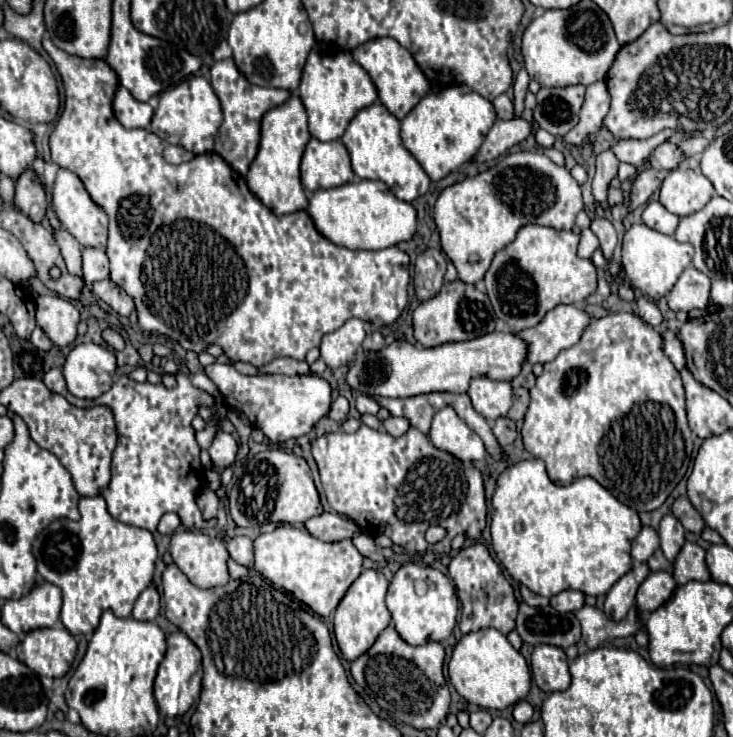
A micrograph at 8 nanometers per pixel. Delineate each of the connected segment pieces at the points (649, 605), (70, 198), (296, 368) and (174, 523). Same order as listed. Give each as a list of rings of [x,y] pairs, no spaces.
[[[652,572],[638,588],[636,594],[638,610],[644,614],[654,612],[674,594],[674,588],[676,588],[676,580],[672,578],[670,572]]]
[[[60,170],[56,176],[54,184],[54,194],[52,194],[52,206],[56,210],[56,216],[60,224],[82,244],[82,246],[92,246],[92,248],[104,248],[106,246],[106,236],[108,236],[108,216],[94,204],[90,194],[86,192],[82,180],[70,172],[70,170]]]
[[[276,358],[272,364],[264,366],[260,372],[264,374],[310,374],[310,366],[306,360],[294,360],[294,358]]]
[[[170,512],[170,514],[164,514],[164,516],[162,516],[162,520],[160,520],[160,524],[158,524],[158,532],[160,532],[160,534],[172,534],[178,526],[180,526],[178,516]]]

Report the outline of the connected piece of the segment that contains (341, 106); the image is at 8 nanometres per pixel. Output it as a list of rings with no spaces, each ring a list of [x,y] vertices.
[[[322,42],[314,44],[314,48],[310,50],[310,60],[304,66],[298,94],[308,114],[310,134],[318,140],[342,138],[354,114],[370,106],[378,98],[376,86],[372,84],[368,72],[352,58],[352,54],[348,50],[342,50],[332,44],[322,44]]]

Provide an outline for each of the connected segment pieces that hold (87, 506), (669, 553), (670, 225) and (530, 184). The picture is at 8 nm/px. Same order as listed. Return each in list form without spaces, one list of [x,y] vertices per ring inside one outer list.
[[[102,496],[94,498],[80,498],[80,520],[68,520],[60,518],[52,522],[32,544],[32,552],[38,562],[38,574],[48,580],[50,584],[58,586],[64,594],[64,606],[62,606],[62,624],[72,634],[92,634],[98,626],[98,620],[104,610],[112,610],[118,618],[128,618],[132,614],[134,602],[152,584],[154,576],[154,562],[158,558],[158,550],[154,544],[154,538],[148,530],[130,526],[124,522],[114,520],[106,510],[106,500]]]
[[[666,514],[660,522],[658,534],[660,534],[660,544],[662,544],[662,552],[664,552],[666,560],[670,564],[674,564],[674,560],[684,544],[684,526],[680,524],[678,518],[674,518],[672,514]]]
[[[650,202],[646,206],[646,210],[642,212],[642,222],[652,228],[652,230],[658,230],[662,234],[674,234],[676,226],[678,226],[678,216],[668,212],[660,202]]]
[[[542,150],[512,152],[506,158],[498,160],[492,168],[444,188],[444,192],[438,196],[434,206],[434,222],[440,232],[442,250],[456,266],[458,278],[466,284],[476,284],[484,278],[486,268],[490,268],[494,254],[506,248],[516,238],[516,232],[522,226],[540,224],[540,226],[550,226],[554,230],[568,230],[572,228],[576,214],[582,210],[584,210],[584,202],[582,202],[580,186],[566,168],[556,166]]]

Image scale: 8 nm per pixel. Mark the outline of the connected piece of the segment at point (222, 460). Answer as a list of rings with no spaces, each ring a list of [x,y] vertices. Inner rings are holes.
[[[218,432],[212,446],[208,448],[212,464],[218,468],[228,468],[234,460],[236,460],[236,452],[238,452],[238,442],[234,436],[226,434],[226,432]]]

